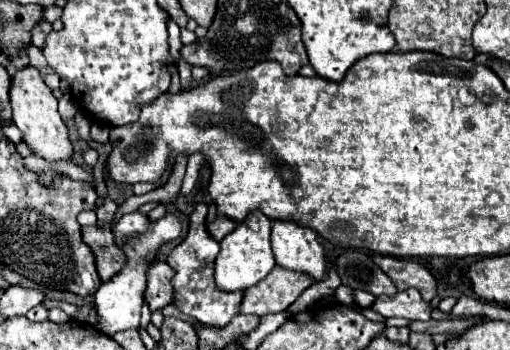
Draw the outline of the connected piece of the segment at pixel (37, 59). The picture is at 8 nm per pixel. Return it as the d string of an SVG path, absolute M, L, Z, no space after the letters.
M28 46L26 52L28 52L28 56L30 56L30 64L34 64L38 70L40 70L40 68L48 68L48 66L46 66L46 58L44 58L44 54L42 54L40 48Z

